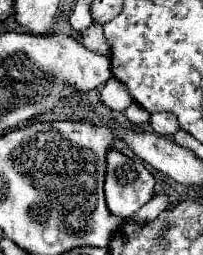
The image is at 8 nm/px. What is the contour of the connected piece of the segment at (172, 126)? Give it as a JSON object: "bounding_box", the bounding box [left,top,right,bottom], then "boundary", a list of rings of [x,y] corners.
{"bounding_box":[150,112,180,136],"boundary":[[[156,112],[150,116],[150,126],[156,134],[160,136],[172,136],[180,130],[180,124],[178,124],[178,118],[170,112]]]}

